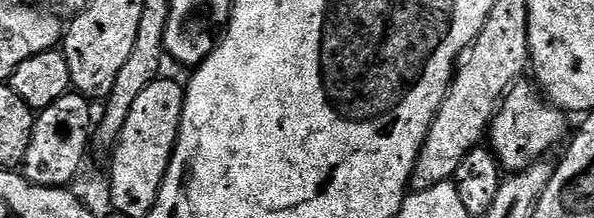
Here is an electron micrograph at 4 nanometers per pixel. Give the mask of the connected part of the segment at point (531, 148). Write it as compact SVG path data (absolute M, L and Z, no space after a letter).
M519 82L502 97L497 105L494 118L490 122L488 129L488 144L495 156L498 158L498 163L507 173L523 172L532 164L537 164L543 159L545 152L550 152L562 139L565 141L566 136L566 120L567 113L560 108L555 108L545 95L533 83Z

